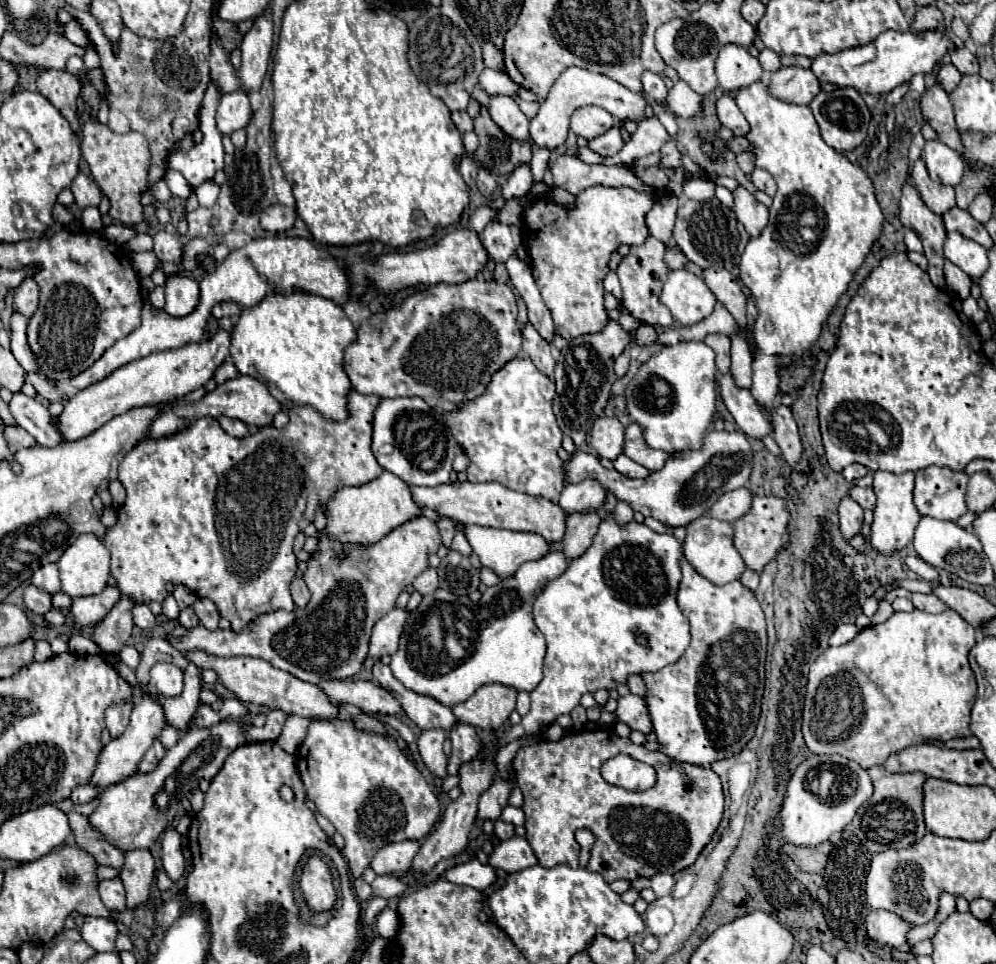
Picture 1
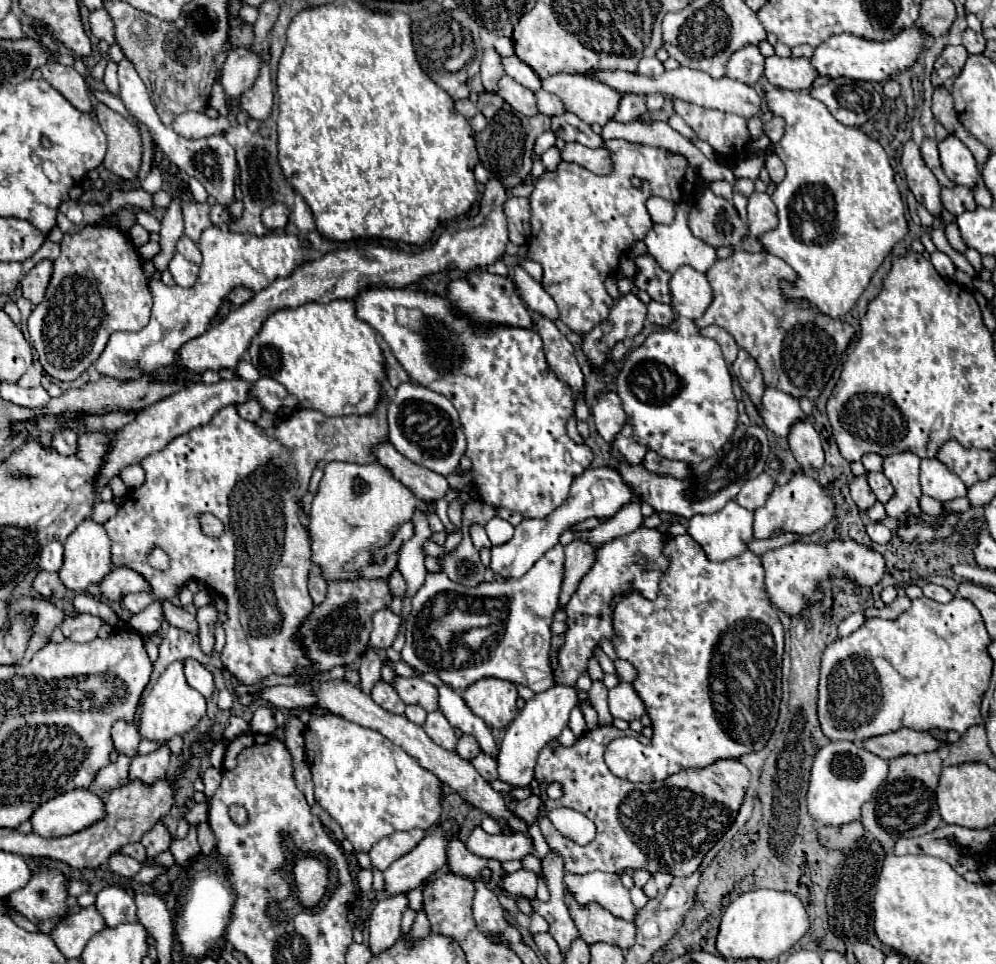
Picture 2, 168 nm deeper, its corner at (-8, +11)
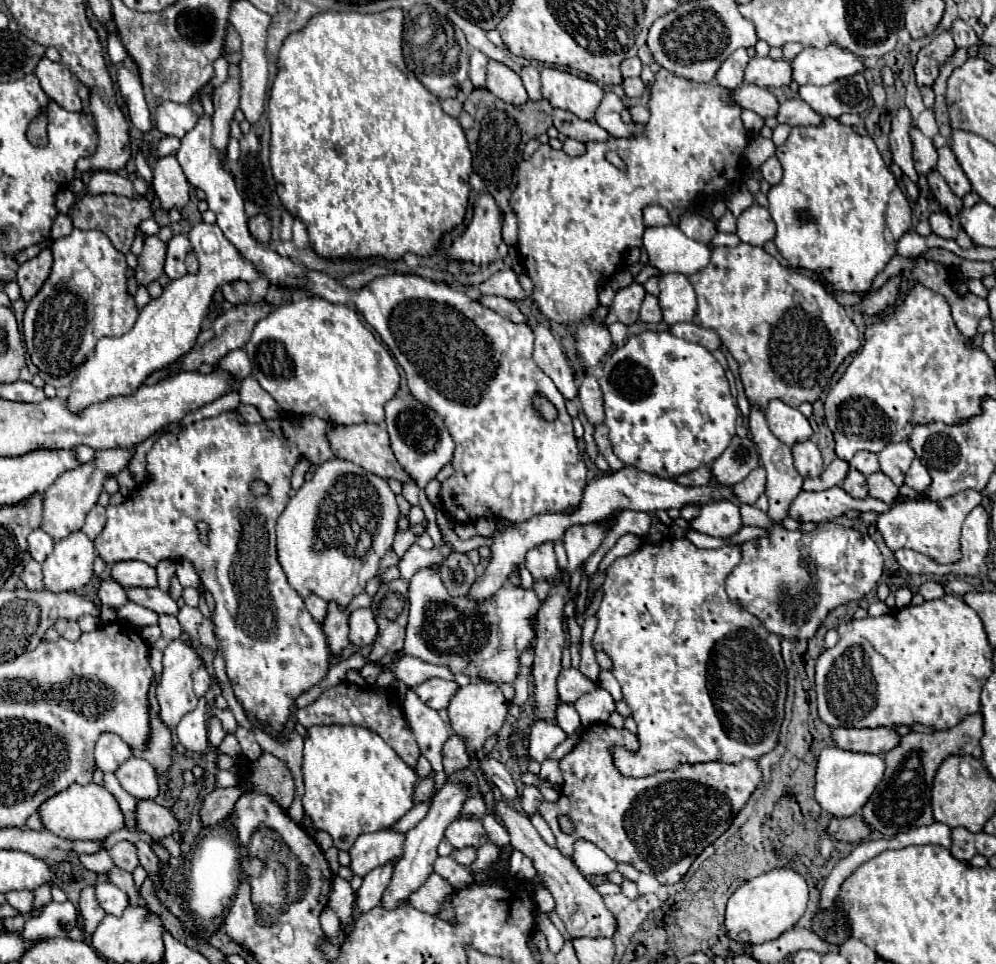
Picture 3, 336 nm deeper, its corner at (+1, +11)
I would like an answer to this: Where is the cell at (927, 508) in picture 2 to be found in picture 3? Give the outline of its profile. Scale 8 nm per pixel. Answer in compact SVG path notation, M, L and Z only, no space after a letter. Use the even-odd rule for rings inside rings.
M872 473L866 477L866 485L868 485L868 494L874 499L880 499L884 503L894 503L898 499L904 499L904 495L900 493L900 489L884 475L884 473Z

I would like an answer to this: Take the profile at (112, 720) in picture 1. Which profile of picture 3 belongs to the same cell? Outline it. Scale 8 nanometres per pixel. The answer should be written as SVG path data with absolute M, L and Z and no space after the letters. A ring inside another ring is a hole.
M102 733L96 743L96 767L104 773L116 771L126 759L132 757L132 749L114 733Z

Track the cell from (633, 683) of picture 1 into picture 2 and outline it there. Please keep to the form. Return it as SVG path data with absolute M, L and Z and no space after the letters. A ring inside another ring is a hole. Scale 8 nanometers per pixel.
M615 659L613 663L615 663L617 675L621 677L621 681L623 681L623 683L633 683L633 679L635 679L635 667L633 667L631 663L623 661L623 659Z

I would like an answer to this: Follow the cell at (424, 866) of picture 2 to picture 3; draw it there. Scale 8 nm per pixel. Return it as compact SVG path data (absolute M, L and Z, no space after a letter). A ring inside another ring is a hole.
M394 861L370 871L356 893L356 907L360 907L362 911L370 911L378 907L380 897L392 879L392 871L394 871Z

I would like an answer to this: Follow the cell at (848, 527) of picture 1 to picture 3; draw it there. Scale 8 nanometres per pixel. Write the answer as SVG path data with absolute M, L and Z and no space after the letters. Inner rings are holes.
M850 469L850 471L848 471L848 475L846 475L844 483L842 483L842 489L844 489L848 495L856 497L856 499L866 499L866 497L868 497L866 477L864 477L860 471L856 471L856 469Z

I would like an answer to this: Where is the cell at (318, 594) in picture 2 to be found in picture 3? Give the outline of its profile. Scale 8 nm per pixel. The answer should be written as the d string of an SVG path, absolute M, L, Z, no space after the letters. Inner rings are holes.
M308 595L306 599L304 599L304 603L306 603L306 609L312 613L312 617L318 621L318 623L322 623L322 619L324 619L324 615L326 615L326 601L324 599L320 599L318 595Z

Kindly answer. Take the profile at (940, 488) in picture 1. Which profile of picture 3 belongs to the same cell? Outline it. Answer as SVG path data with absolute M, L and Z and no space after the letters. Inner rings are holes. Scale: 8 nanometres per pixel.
M914 459L914 461L912 461L912 467L908 469L904 483L906 483L908 487L920 491L920 493L928 491L932 479L930 479L930 475L928 475L928 469L920 463L920 459Z

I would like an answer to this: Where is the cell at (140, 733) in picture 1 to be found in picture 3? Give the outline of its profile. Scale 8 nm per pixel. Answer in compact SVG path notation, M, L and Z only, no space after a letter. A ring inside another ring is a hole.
M176 639L176 641L172 641L164 649L162 665L164 665L164 669L162 669L162 675L160 675L160 683L156 685L156 699L158 699L158 705L160 705L160 719L162 719L162 723L168 729L174 729L186 713L196 709L198 697L192 691L192 677L190 675L192 675L192 671L196 667L202 665L202 661L198 659L196 651L188 643L184 643L182 639Z

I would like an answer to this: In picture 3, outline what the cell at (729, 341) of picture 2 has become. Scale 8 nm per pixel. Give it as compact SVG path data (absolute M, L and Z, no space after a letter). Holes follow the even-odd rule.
M676 323L676 325L672 325L670 333L674 333L676 337L682 337L682 339L700 343L700 345L708 347L708 351L716 351L722 347L722 341L720 341L716 331L700 327L696 323Z

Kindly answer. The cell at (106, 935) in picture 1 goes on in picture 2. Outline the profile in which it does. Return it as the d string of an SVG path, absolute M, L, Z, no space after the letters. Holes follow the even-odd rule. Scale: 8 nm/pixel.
M103 887L97 893L95 905L99 909L99 913L105 917L105 923L109 927L121 925L125 921L135 921L135 901L133 897L123 889L123 887Z

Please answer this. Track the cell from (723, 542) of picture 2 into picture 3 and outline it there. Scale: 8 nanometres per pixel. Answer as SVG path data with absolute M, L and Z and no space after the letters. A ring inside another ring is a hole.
M730 499L706 503L700 515L688 521L688 529L710 537L720 537L720 539L732 537L734 533L740 531L740 527L742 527L740 507Z

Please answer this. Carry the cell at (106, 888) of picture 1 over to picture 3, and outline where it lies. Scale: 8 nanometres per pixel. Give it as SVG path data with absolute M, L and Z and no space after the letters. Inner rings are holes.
M128 841L116 843L108 853L110 853L114 865L120 867L120 869L124 869L124 871L130 871L132 873L136 869L136 865L138 865L136 847L132 843L128 843Z

